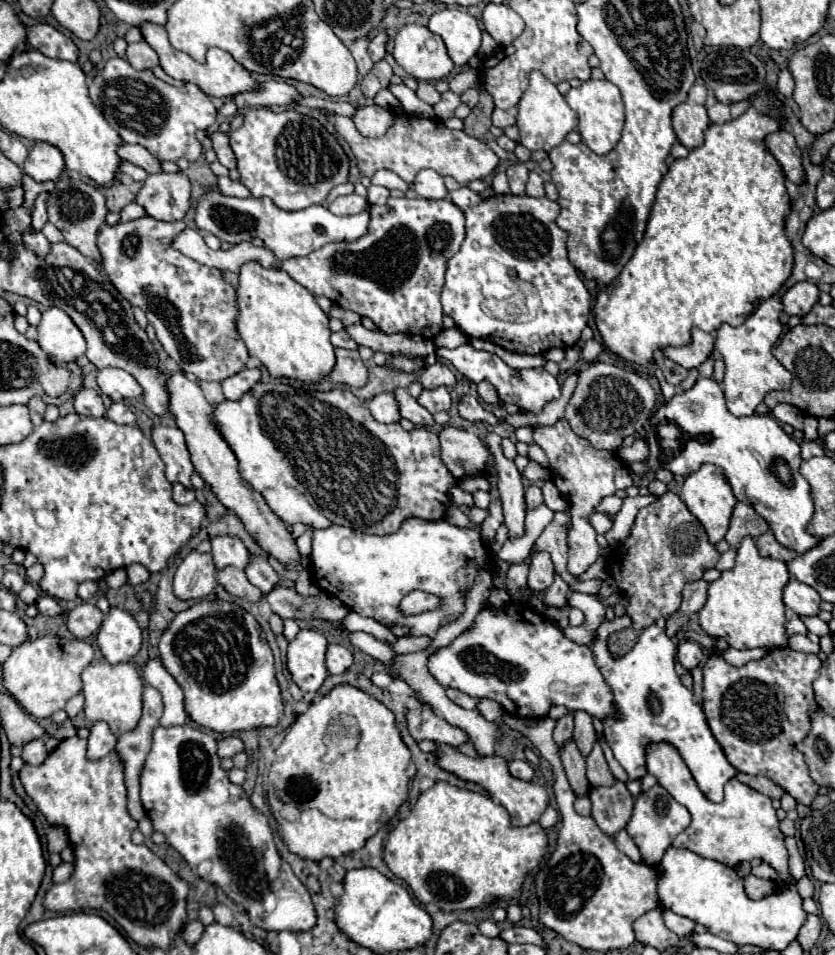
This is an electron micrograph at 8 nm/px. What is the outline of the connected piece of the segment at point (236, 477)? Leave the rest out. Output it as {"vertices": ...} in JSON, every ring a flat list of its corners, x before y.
{"vertices":[[168,372,168,392,170,392,170,412,176,418,176,426,186,434,186,444,192,454,192,464,196,472,206,480,206,484,212,488,214,496,218,502,232,510,242,524,246,526,248,534,256,540,256,544,280,560,284,566,300,566,302,564,302,554,296,546,296,538,288,530,288,526,268,508,266,500,262,498,260,492,256,492,238,472,238,458,232,454,232,448,228,442,224,442,224,436,220,434,216,420,214,420,214,408,212,404,204,398,202,388,194,382,188,380,180,372]]}

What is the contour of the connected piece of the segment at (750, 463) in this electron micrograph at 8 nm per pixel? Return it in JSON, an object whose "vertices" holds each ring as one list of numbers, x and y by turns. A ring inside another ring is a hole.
{"vertices":[[698,378,696,386,692,386,690,390,702,390,702,408,700,408,700,396,694,402,692,402,692,398,688,398,688,402,682,404,684,408,680,408,672,400,666,402,662,408,658,408,658,424,664,424,664,422,682,422,682,434,684,434,684,438,680,442,680,450,678,452,664,452,664,448,656,442,656,438,652,440,652,436,650,436,648,438,650,456,644,462,630,464,630,470,634,474,638,474,638,476,646,476,648,472,656,472,658,468,666,468,672,474,688,476,688,474,696,472,706,462,716,464,716,466,724,468,726,478,728,478,728,482,730,482,730,486,734,490,734,496,740,502,752,504,756,508,756,512,762,518,766,518,766,522,770,524,770,528,772,528,772,532,774,532,774,536,776,536,776,540,780,544,784,544,788,548,794,548,798,554,804,554,806,550,810,550,812,546,816,546,818,538,810,536,806,532,806,524,810,522,812,512,814,512,814,504,812,504,812,498,810,498,810,484,798,472,798,466,800,466,802,458,800,458,800,446,792,440,792,436,788,436,780,428,780,424,772,416,768,416,768,414,766,416,754,414,754,416,740,416,740,418,736,418,734,414,730,414,728,408,726,408,726,402,724,402,724,392,722,392,720,384,714,378],[692,404,698,406,698,418,696,420,690,416,692,410,686,408,686,406,692,406]]}

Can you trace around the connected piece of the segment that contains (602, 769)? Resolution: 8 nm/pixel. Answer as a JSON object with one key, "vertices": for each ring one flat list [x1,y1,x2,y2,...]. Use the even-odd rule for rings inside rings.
{"vertices":[[594,744,590,756,586,758,586,778,592,780,592,786,610,786,614,784,614,776,604,760,602,746]]}

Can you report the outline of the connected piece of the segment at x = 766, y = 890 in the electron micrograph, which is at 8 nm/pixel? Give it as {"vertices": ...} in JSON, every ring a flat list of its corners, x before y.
{"vertices":[[748,874,746,876,746,894,754,900,758,898,764,898,768,894,772,894,776,890,776,882,770,882,770,880,764,880,764,878,758,878,754,874]]}

